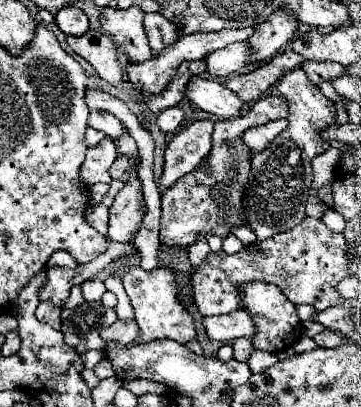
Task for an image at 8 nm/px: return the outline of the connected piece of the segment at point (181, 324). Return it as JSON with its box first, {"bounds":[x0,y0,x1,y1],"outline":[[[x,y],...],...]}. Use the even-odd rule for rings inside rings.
{"bounds":[123,267,196,345],"outline":[[[128,267],[123,274],[123,285],[136,311],[136,323],[140,327],[140,337],[130,345],[138,345],[142,341],[148,343],[154,339],[172,339],[186,345],[188,341],[196,339],[194,321],[178,301],[176,277],[170,269],[156,269],[152,273],[144,273],[140,267]]]}

